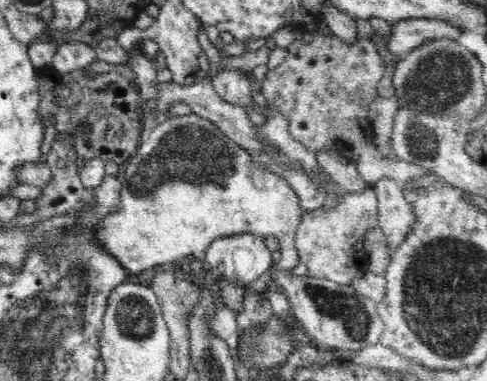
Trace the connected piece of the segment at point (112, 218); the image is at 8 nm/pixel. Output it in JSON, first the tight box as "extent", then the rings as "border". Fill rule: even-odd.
{"extent":[94,113,305,292],"border":[[[191,113],[160,122],[144,134],[135,156],[128,159],[125,167],[130,181],[123,181],[118,210],[107,214],[100,221],[94,239],[120,263],[131,279],[165,263],[188,258],[203,260],[207,247],[215,239],[242,233],[257,234],[264,238],[273,235],[281,245],[280,262],[273,264],[246,287],[263,292],[273,272],[292,270],[299,265],[295,237],[301,216],[305,213],[299,205],[299,197],[283,177],[267,171],[265,166],[255,161],[208,119]]]}

